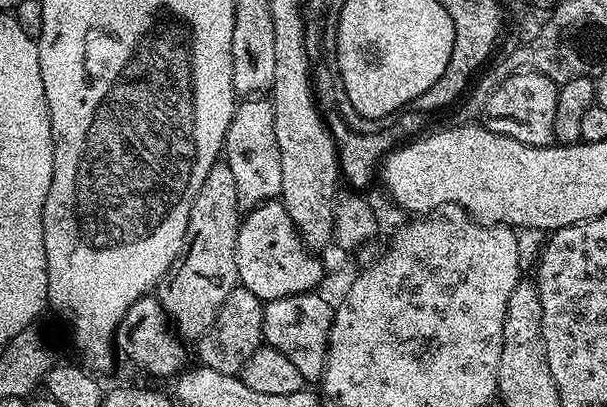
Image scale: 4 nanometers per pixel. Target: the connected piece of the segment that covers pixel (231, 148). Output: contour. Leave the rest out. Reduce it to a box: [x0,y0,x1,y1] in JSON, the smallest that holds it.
[222,98,281,205]

